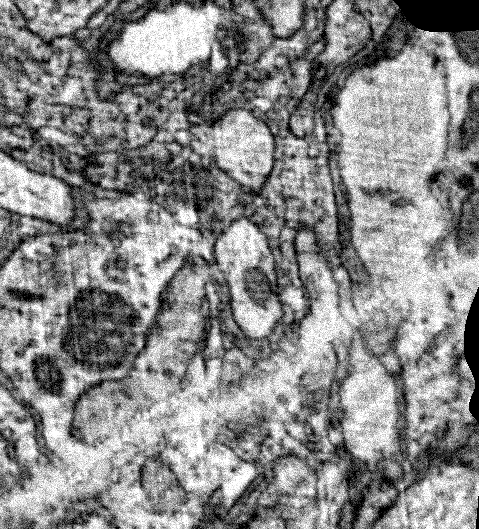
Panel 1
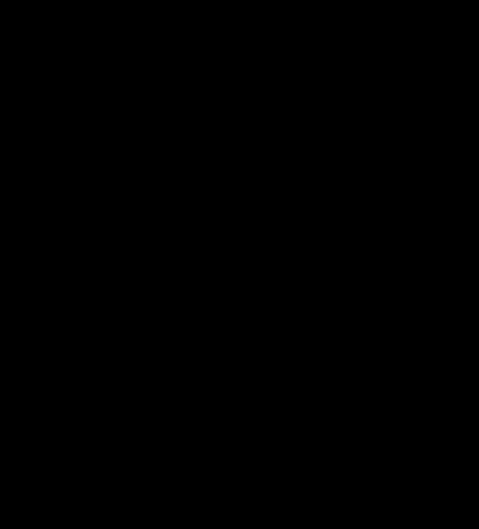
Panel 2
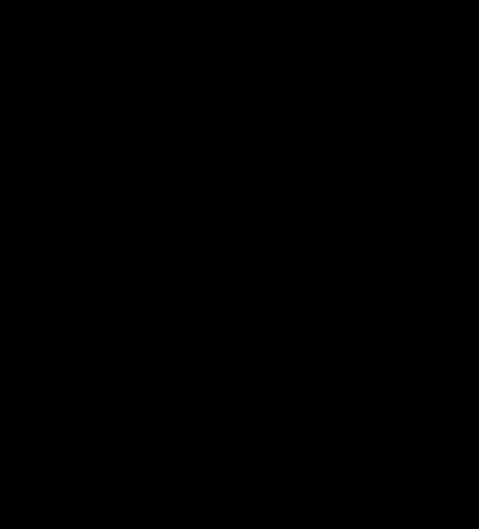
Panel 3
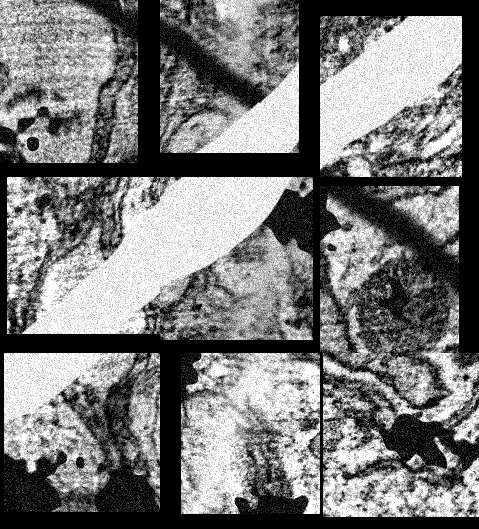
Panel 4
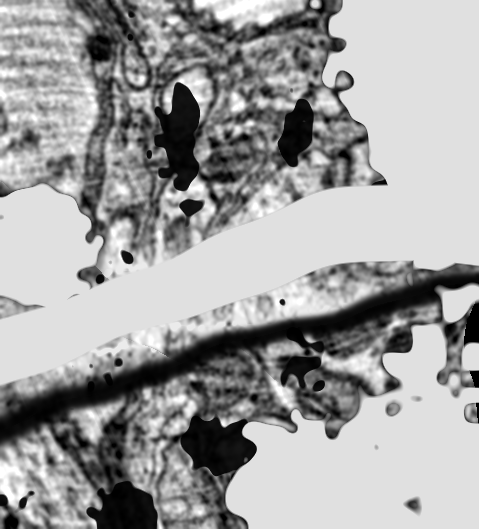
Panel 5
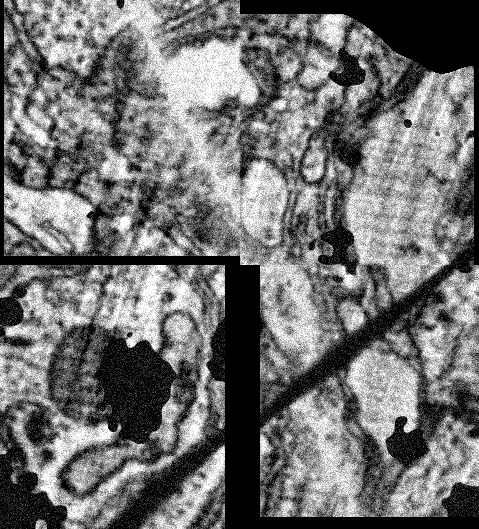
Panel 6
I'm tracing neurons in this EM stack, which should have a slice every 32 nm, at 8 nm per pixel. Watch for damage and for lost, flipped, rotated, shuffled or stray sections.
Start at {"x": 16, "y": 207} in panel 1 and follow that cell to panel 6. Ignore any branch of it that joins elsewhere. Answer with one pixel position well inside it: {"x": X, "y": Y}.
{"x": 29, "y": 209}

